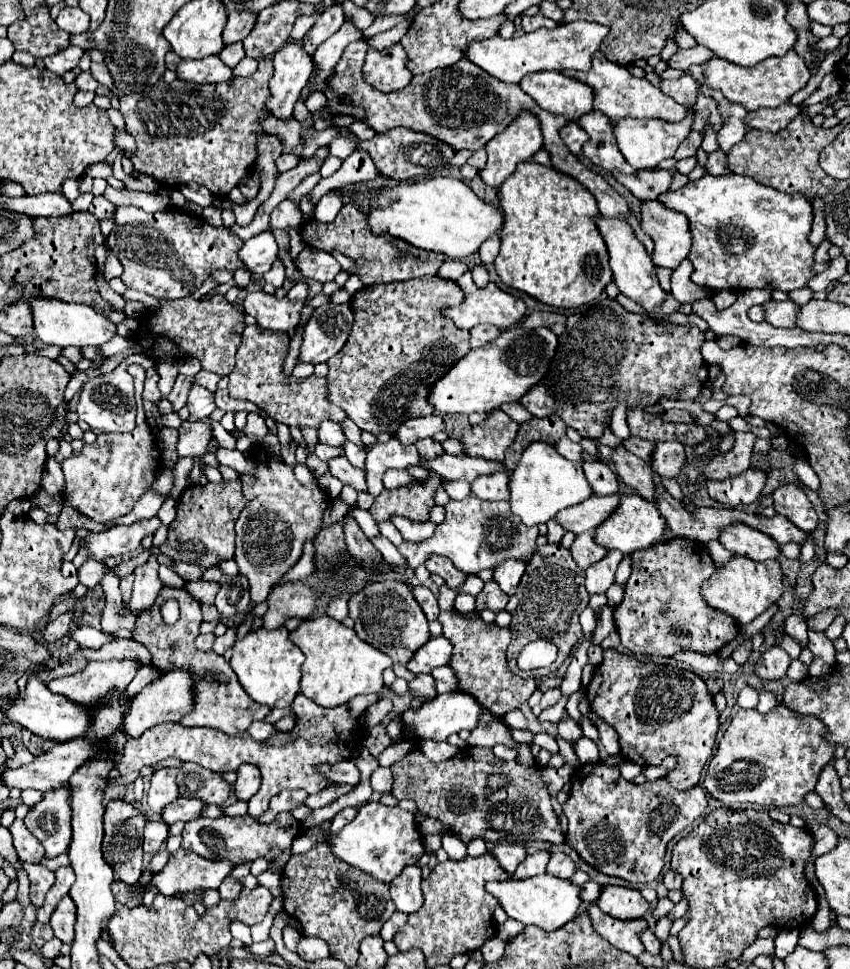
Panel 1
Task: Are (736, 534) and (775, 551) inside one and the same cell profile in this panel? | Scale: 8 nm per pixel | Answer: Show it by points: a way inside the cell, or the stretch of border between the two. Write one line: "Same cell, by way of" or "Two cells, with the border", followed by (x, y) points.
Same cell, by way of (761, 540)

